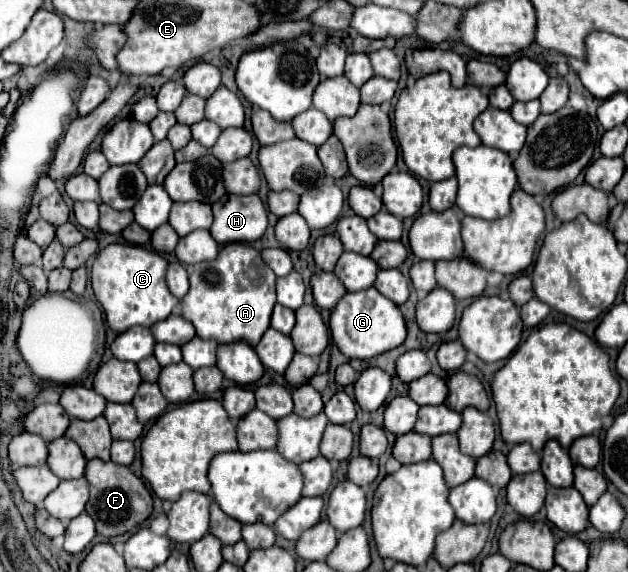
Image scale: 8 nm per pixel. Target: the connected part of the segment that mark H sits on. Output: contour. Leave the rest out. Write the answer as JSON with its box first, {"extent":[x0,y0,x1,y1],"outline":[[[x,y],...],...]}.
{"extent":[209,194,267,244],"outline":[[[229,194],[221,204],[213,206],[215,222],[209,228],[217,244],[253,242],[267,230],[267,210],[257,194],[237,196]]]}

